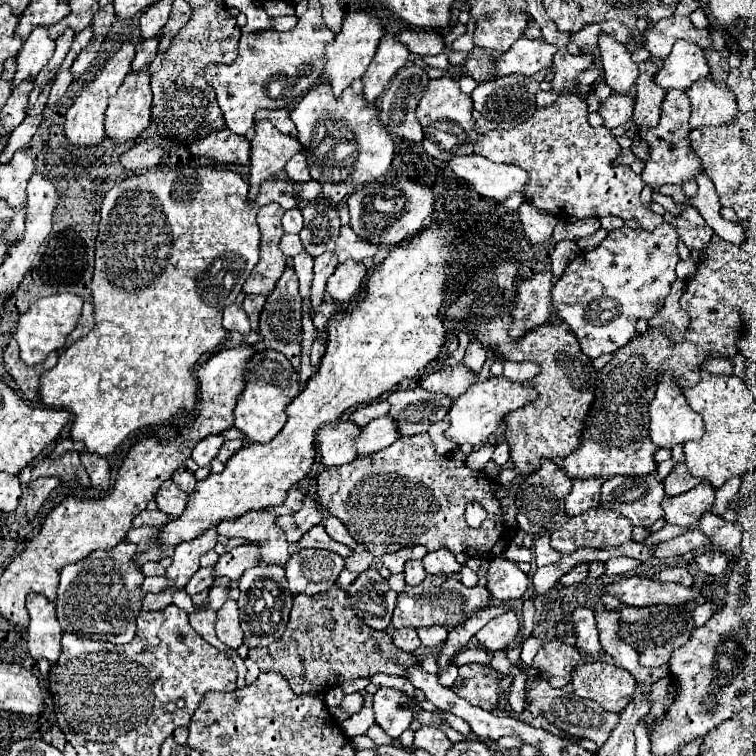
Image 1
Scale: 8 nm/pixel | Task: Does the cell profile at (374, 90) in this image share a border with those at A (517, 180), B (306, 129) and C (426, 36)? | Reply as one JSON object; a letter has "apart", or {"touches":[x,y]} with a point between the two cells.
{"A":"apart","B":{"touches":[365,99]},"C":{"touches":[404,44]}}

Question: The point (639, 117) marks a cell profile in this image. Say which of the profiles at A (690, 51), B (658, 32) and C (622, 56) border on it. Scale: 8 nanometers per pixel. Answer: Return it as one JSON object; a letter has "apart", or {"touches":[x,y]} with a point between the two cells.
{"A":{"touches":[656,75]},"B":{"touches":[657,56]},"C":{"touches":[637,76]}}

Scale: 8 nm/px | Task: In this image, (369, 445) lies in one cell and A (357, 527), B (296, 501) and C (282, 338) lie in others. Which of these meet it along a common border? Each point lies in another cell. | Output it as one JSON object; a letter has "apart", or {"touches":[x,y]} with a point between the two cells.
{"A":{"touches":[381,448]},"B":"apart","C":"apart"}

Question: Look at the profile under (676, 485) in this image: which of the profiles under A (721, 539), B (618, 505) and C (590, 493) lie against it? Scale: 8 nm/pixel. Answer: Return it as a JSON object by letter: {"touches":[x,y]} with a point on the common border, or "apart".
{"A":"apart","B":{"touches":[663,489]},"C":"apart"}

